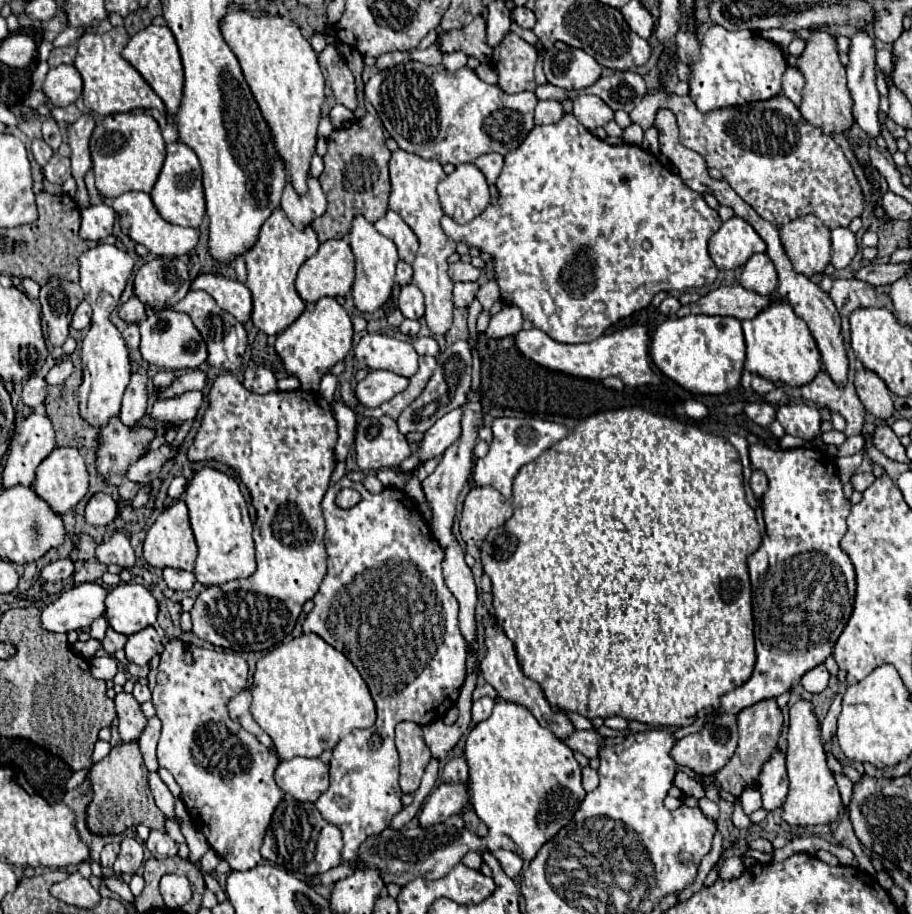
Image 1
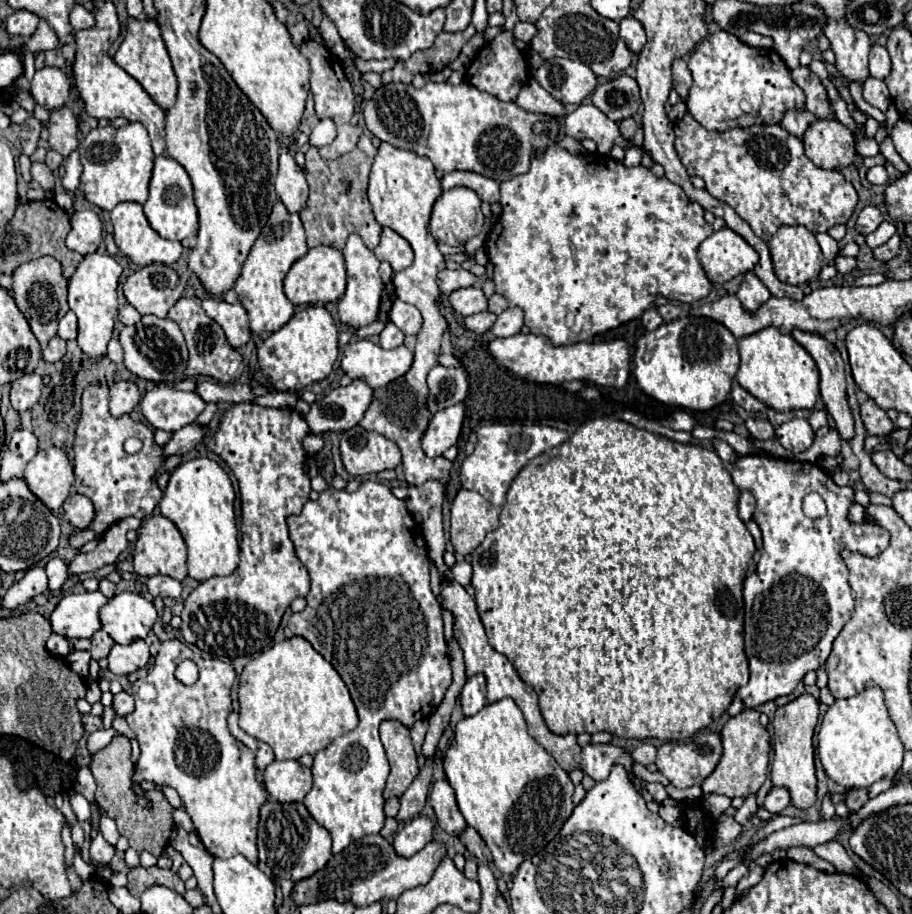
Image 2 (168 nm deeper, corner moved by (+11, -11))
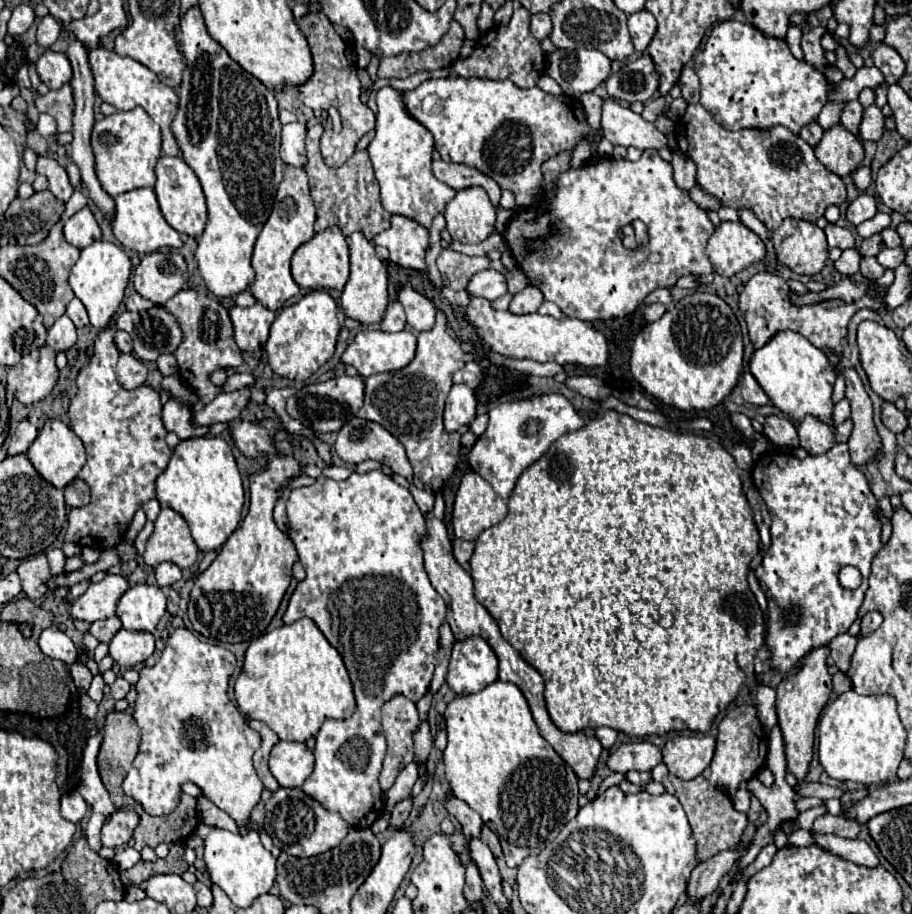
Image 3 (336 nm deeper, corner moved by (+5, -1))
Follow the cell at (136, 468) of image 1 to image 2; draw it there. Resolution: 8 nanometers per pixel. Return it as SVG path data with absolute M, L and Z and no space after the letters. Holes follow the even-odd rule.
M196 423L184 425L180 431L174 433L170 443L164 445L164 455L170 457L170 455L188 453L190 449L194 449L204 439L206 433L208 433L208 425L196 425Z

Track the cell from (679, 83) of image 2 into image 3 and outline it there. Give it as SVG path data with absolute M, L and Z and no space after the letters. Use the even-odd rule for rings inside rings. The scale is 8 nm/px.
M684 67L682 69L678 85L682 89L682 97L688 103L698 103L698 99L700 99L700 81L698 81L698 75L694 73L692 67Z

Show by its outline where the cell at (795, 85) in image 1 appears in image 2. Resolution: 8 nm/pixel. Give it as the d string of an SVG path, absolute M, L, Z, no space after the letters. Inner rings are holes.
M788 111L786 115L784 115L784 119L782 119L782 127L790 133L790 135L796 135L798 139L802 139L802 135L804 135L804 131L808 129L808 123L812 123L812 119L816 119L810 111L802 111L802 113L798 113L798 111Z

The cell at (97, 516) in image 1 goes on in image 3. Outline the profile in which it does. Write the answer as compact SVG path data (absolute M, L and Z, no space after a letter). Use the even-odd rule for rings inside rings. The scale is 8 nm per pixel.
M74 479L70 485L66 485L64 497L66 497L66 505L84 507L90 503L90 487L82 479Z

